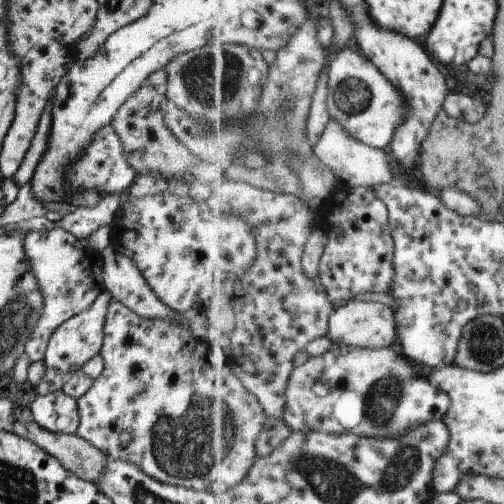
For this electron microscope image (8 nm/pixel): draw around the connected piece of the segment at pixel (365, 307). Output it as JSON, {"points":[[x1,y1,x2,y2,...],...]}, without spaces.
{"points":[[352,300,336,307,331,314,329,337,334,345,357,346,362,348,385,349,397,347,399,328,397,312,395,309,382,302,365,302]]}

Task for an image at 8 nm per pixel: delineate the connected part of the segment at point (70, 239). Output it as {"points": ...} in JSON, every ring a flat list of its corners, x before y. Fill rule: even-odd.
{"points":[[55,227,50,231,28,231,23,243,30,268,45,300,34,332,25,344,25,354,30,364,24,380,26,383,37,386,47,371,43,358,53,332,64,321,90,308,98,294,105,288,101,274,100,253,94,251,67,230]]}

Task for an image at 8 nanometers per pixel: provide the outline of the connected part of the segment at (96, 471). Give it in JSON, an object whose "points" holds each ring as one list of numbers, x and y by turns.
{"points":[[15,414,12,432,20,438,30,439,44,452,58,459,60,464,77,477,89,483,98,483,107,467,107,456,91,442,76,433,53,433,40,428,35,422,22,424]]}

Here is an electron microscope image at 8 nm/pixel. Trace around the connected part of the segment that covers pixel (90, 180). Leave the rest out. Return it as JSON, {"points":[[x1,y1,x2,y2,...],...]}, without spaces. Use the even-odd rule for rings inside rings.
{"points":[[111,125,95,132,90,146,85,150,80,159,69,165,69,170,65,173,69,191,96,189,99,193,110,195,120,195,128,192,129,186,134,182,137,175,138,172,130,166,123,144]]}

